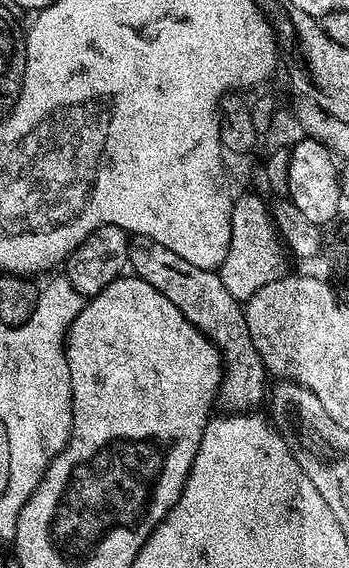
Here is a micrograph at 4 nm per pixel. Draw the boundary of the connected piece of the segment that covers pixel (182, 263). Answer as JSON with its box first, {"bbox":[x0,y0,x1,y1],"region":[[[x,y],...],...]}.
{"bbox":[128,236,267,412],"region":[[[144,236],[134,237],[130,241],[128,265],[131,267],[132,273],[138,278],[147,280],[147,284],[151,284],[151,288],[155,288],[155,292],[163,292],[163,296],[167,296],[167,300],[171,300],[171,304],[175,304],[175,308],[179,308],[179,312],[183,312],[183,316],[187,316],[190,324],[199,328],[199,332],[203,332],[203,336],[207,336],[207,340],[211,340],[211,344],[215,344],[215,348],[221,353],[220,405],[225,405],[224,409],[229,412],[256,411],[257,405],[260,402],[262,405],[267,398],[267,386],[265,390],[267,371],[251,340],[251,332],[247,332],[247,320],[242,303],[233,298],[231,292],[227,292],[220,273],[195,268],[195,264],[187,264],[187,260],[183,260],[183,256],[175,256],[175,252],[171,252],[171,248],[163,248],[163,244]]]}

